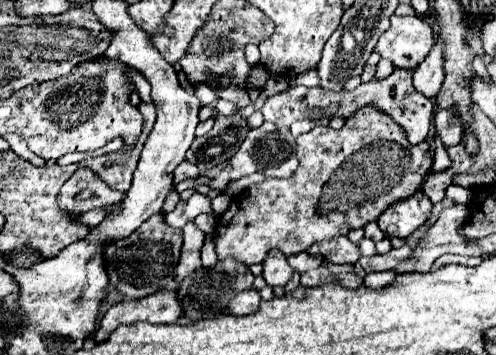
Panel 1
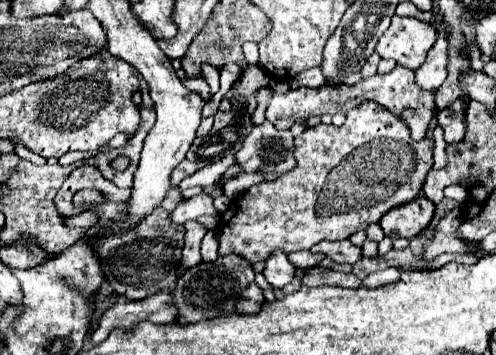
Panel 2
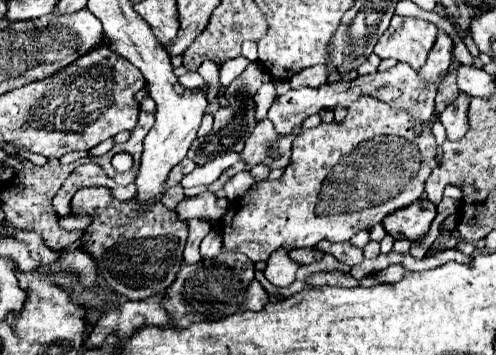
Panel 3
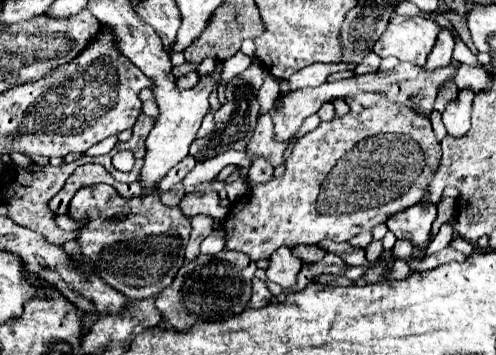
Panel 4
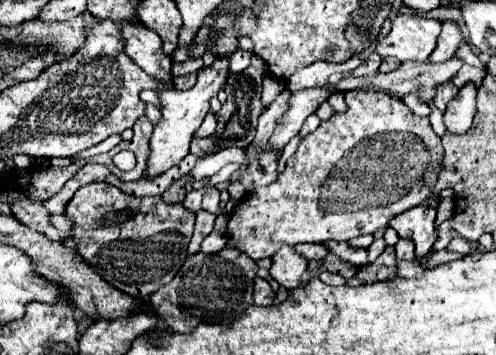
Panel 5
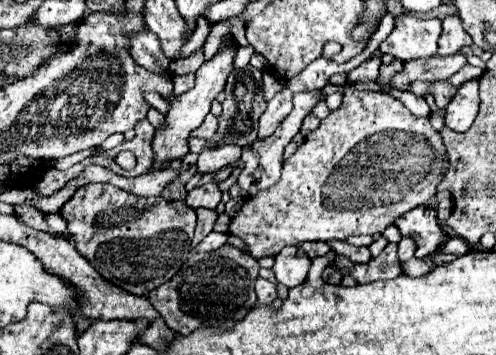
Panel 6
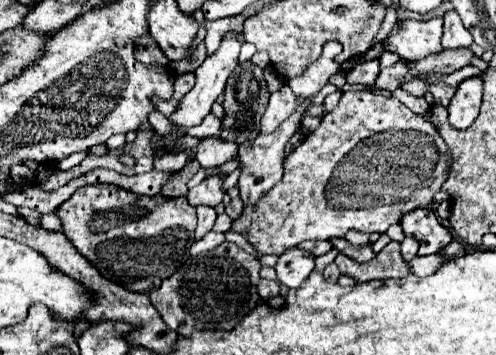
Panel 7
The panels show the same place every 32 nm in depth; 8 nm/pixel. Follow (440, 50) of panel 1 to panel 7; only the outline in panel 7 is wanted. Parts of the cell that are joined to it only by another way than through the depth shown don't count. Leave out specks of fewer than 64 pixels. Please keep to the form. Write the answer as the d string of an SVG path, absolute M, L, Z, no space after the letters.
M454 10L444 14L444 36L442 36L442 46L446 48L460 48L460 46L470 46L472 44L472 34L464 28L460 16L456 16Z

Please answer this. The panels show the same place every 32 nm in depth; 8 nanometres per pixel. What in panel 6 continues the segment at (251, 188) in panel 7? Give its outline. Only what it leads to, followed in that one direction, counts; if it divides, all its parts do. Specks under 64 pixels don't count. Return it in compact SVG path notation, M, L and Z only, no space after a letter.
M306 92L306 94L296 94L294 96L294 110L288 114L288 118L276 128L276 132L272 136L265 139L256 139L250 146L242 148L242 172L238 176L238 186L242 190L242 200L250 200L254 198L260 190L268 190L270 186L274 186L280 180L282 174L282 154L284 154L284 146L298 134L302 120L310 114L310 110L314 108L316 100L318 100L320 92Z

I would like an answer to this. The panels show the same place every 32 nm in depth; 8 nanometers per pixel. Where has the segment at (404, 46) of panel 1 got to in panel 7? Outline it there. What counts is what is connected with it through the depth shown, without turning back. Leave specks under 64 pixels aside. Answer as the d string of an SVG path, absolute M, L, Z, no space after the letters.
M442 18L404 20L402 32L386 42L386 50L396 52L402 60L420 60L442 50Z

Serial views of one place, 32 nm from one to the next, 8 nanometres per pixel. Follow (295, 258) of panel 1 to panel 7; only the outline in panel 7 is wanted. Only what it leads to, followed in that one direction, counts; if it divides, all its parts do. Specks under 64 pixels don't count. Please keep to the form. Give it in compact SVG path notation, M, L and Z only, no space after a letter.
M312 240L312 242L300 244L300 248L312 252L312 254L316 254L316 256L322 256L322 254L326 254L326 252L332 248L332 242L330 242L330 240Z

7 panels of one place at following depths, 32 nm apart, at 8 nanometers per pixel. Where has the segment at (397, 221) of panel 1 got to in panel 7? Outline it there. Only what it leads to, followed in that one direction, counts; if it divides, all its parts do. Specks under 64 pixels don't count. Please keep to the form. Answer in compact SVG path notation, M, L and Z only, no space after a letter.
M418 208L416 212L408 212L400 224L406 236L412 236L420 242L418 256L442 252L454 240L450 230L440 224L432 208Z

